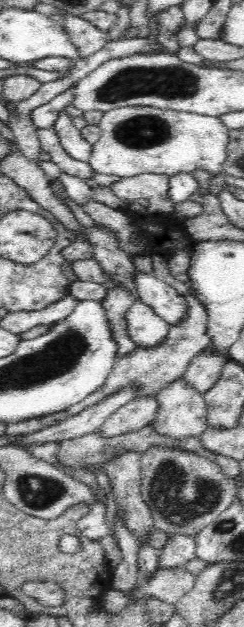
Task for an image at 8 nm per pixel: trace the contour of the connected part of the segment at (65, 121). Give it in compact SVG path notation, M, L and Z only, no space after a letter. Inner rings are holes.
M60 111L60 115L58 115L53 128L58 136L60 136L60 143L70 157L85 162L89 161L93 145L82 138L80 129L77 129L72 124L72 117L67 112Z

